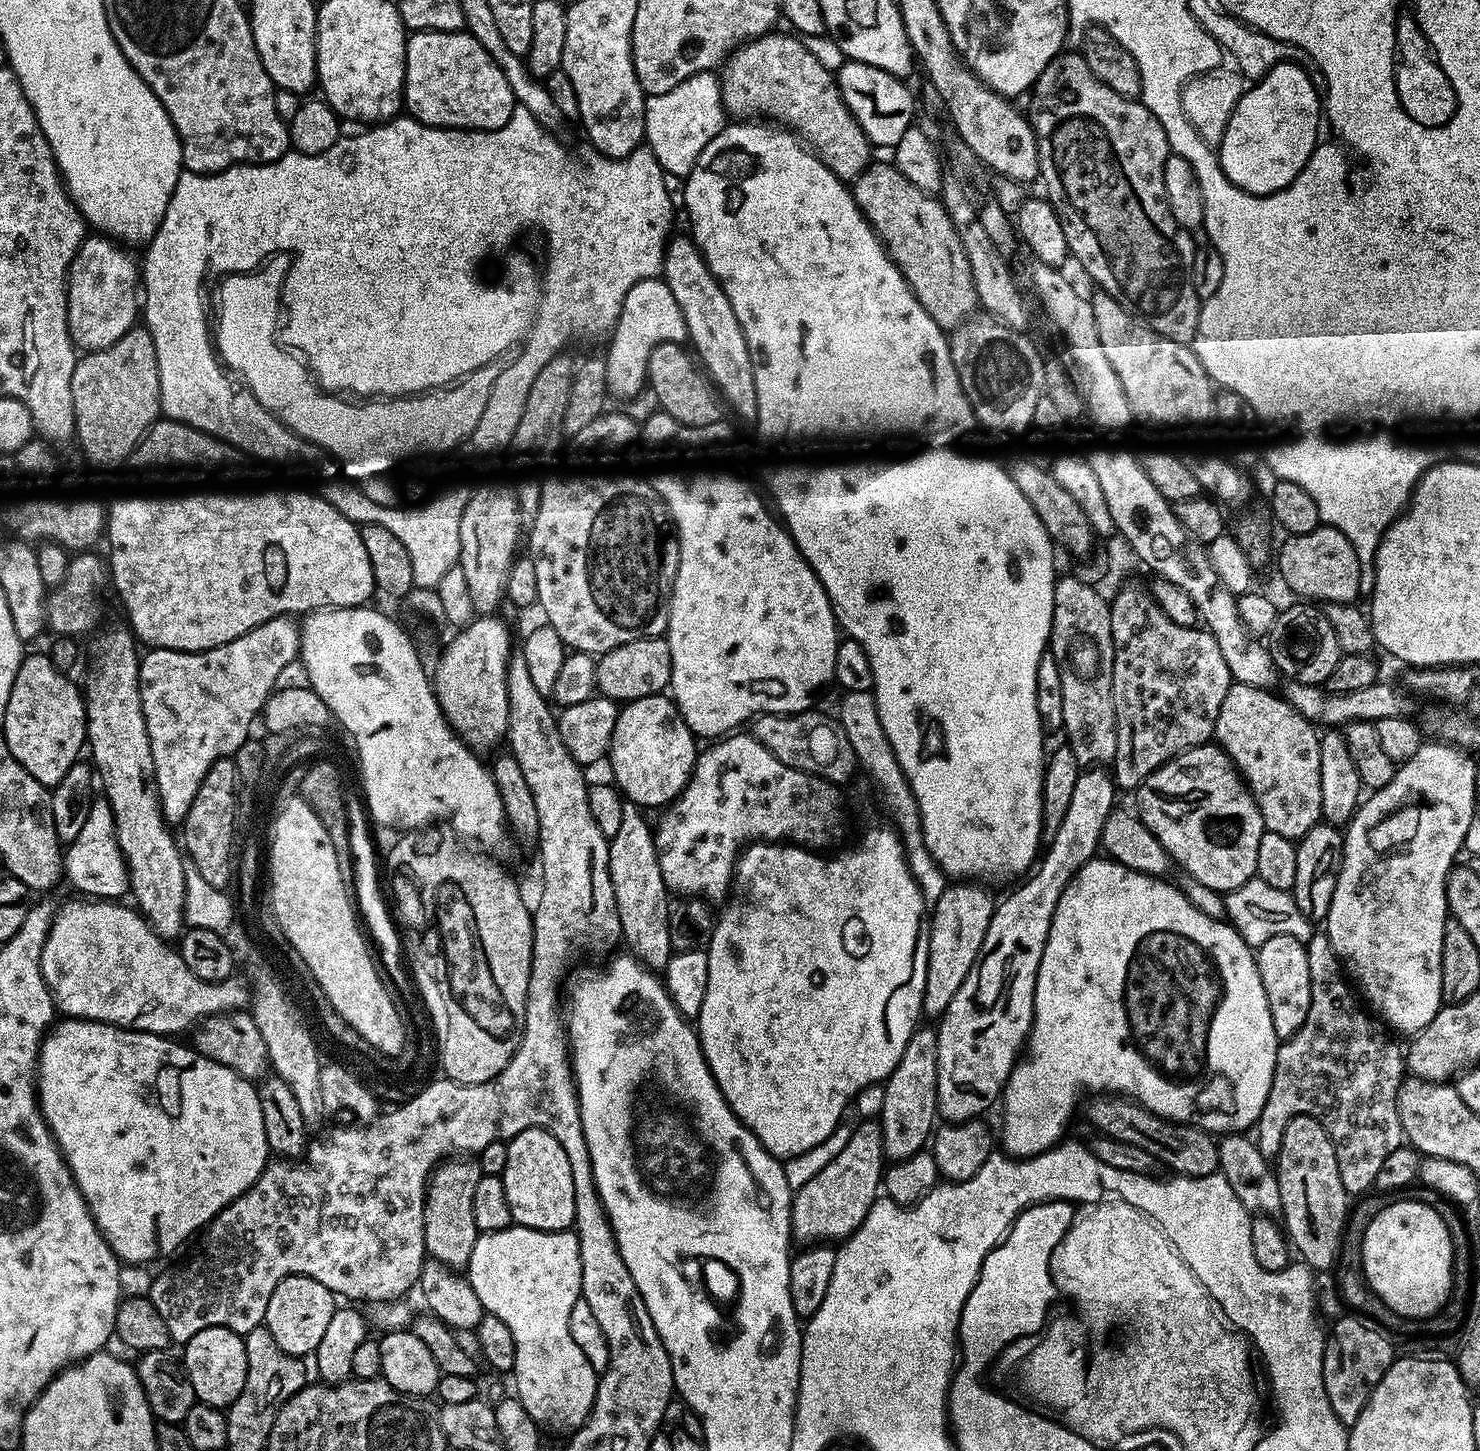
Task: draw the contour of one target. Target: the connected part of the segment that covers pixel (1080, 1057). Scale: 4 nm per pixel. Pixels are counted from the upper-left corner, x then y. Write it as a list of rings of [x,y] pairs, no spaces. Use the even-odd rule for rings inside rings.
[[[1093,858],[1082,865],[1072,881],[1064,887],[1056,912],[1052,916],[1050,934],[1036,975],[1034,1020],[1026,1041],[1026,1051],[1016,1061],[1010,1078],[1002,1089],[1003,1151],[1013,1158],[1036,1156],[1037,1153],[1055,1148],[1061,1143],[1083,1092],[1123,1094],[1135,1100],[1140,1107],[1149,1108],[1163,1120],[1194,1124],[1197,1128],[1213,1134],[1240,1134],[1251,1129],[1260,1119],[1262,1106],[1270,1094],[1278,1041],[1253,949],[1236,933],[1231,923],[1212,920],[1192,906],[1179,887],[1171,888],[1170,885],[1163,884],[1163,879],[1124,868],[1111,858],[1100,859]]]

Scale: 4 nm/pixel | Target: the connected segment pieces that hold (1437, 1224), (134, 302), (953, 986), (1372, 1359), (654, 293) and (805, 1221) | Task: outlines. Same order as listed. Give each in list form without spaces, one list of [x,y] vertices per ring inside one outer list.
[[[1401,1198],[1397,1204],[1389,1203],[1364,1231],[1362,1254],[1368,1287],[1380,1297],[1383,1307],[1391,1308],[1400,1317],[1431,1318],[1448,1303],[1452,1295],[1452,1239],[1448,1223],[1431,1204],[1407,1198]]]
[[[103,234],[85,235],[68,267],[68,333],[85,353],[114,346],[138,324],[138,260],[123,243]]]
[[[952,882],[938,898],[930,912],[928,929],[928,965],[926,966],[926,986],[924,987],[923,1015],[939,1018],[954,1002],[966,974],[980,957],[982,942],[986,942],[986,930],[996,912],[997,901],[983,888],[980,882]]]
[[[1364,1314],[1348,1315],[1352,1316],[1342,1317],[1333,1326],[1332,1332],[1330,1328],[1324,1341],[1324,1357],[1322,1358],[1322,1382],[1326,1386],[1326,1398],[1330,1402],[1330,1410],[1334,1410],[1336,1417],[1345,1426],[1350,1426],[1354,1422],[1358,1422],[1358,1418],[1362,1414],[1366,1402],[1374,1394],[1378,1382],[1382,1382],[1386,1370],[1390,1370],[1394,1359],[1392,1340],[1387,1336],[1389,1333],[1377,1321]]]
[[[644,279],[632,286],[623,300],[609,335],[608,350],[604,353],[609,393],[632,394],[643,389],[647,381],[649,356],[657,344],[680,344],[687,339],[687,334],[684,315],[663,279]]]
[[[866,1118],[859,1122],[858,1126],[853,1127],[851,1138],[847,1140],[841,1154],[838,1154],[824,1166],[814,1178],[806,1182],[805,1186],[798,1188],[793,1193],[791,1226],[793,1239],[797,1243],[814,1244],[847,1239],[856,1232],[858,1226],[865,1220],[870,1206],[878,1198],[883,1181],[883,1170],[886,1166],[884,1139],[882,1138],[879,1121]]]

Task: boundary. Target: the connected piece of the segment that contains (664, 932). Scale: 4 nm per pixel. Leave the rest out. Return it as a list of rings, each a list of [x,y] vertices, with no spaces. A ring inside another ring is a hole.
[[[631,802],[622,806],[618,834],[614,834],[608,841],[608,865],[610,882],[614,886],[614,902],[620,915],[620,936],[628,943],[627,951],[645,968],[660,974],[674,954],[668,925],[670,893],[662,878],[653,825],[648,825],[643,815],[647,816]]]

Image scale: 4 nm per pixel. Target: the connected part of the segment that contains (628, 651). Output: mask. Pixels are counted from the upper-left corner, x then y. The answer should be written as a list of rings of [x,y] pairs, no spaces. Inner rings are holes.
[[[659,636],[626,642],[614,650],[603,653],[596,660],[596,692],[607,700],[627,702],[647,696],[659,696],[671,682],[670,646],[667,639]]]

